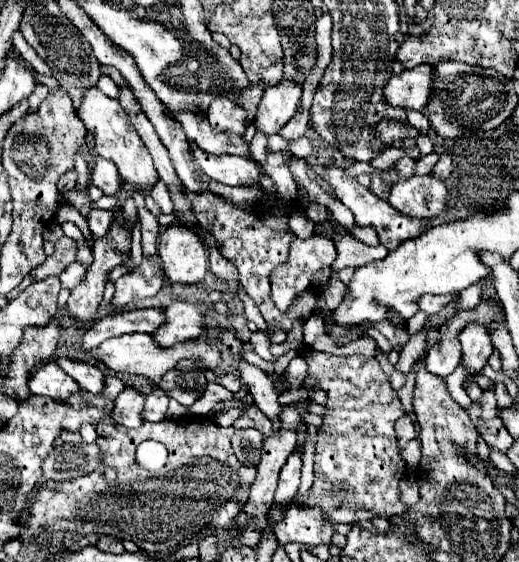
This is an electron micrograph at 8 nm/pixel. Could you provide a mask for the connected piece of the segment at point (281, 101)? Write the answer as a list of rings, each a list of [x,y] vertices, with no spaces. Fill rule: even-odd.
[[[286,78],[264,90],[262,102],[258,106],[258,114],[254,118],[256,132],[266,136],[278,134],[280,128],[296,114],[296,104],[300,102],[300,86],[288,82]]]

